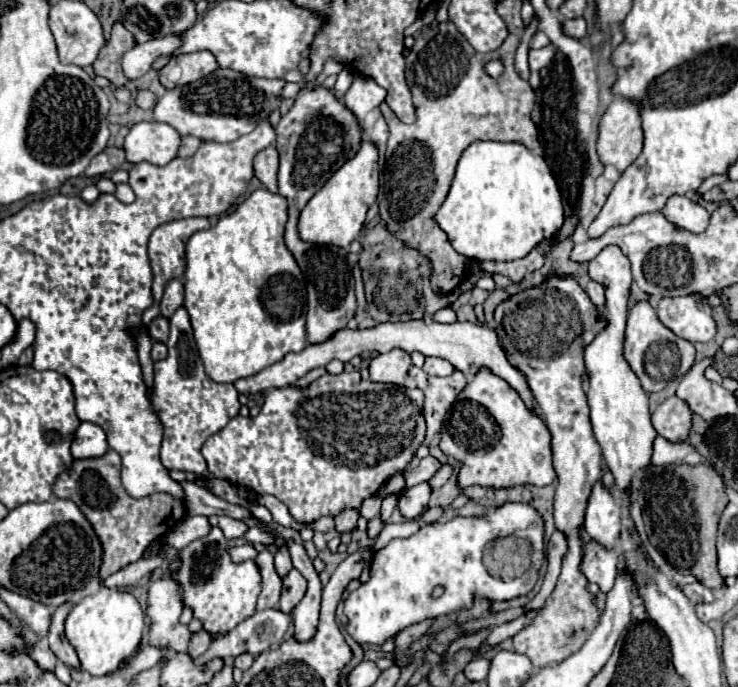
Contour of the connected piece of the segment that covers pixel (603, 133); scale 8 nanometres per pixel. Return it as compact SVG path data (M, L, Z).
M615 98L599 122L597 156L603 166L627 170L643 148L639 106L625 98Z

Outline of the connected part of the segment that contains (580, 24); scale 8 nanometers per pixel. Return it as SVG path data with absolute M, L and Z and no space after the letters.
M583 16L573 18L573 20L565 20L563 28L569 36L575 36L575 38L585 38L587 36L587 22L585 22Z

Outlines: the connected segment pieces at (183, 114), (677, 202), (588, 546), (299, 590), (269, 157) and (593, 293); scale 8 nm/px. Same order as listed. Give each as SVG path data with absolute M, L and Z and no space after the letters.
M223 68L215 72L187 86L167 90L167 94L157 100L155 120L173 126L181 136L191 134L203 142L233 142L239 136L255 130L259 122L267 120L267 116L279 108L281 90L285 86L283 80L249 78L241 72Z
M671 196L661 212L673 226L693 234L699 234L709 226L709 212L687 196Z
M589 540L583 542L583 558L581 558L581 574L599 586L601 592L609 592L615 576L617 576L617 552L599 546L599 542Z
M291 570L283 578L283 594L281 594L281 610L291 612L307 592L307 580L299 570Z
M269 146L265 150L261 150L255 156L255 176L261 180L261 184L271 190L277 192L277 168L279 168L279 156L275 146Z
M589 282L587 284L587 294L589 294L589 298L593 300L593 304L597 306L597 308L603 308L603 298L605 298L605 290L603 290L603 286L599 284L599 282Z

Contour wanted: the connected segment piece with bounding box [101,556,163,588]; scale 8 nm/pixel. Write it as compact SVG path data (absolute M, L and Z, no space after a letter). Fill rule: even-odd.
M151 556L151 558L141 558L139 562L133 562L133 564L127 564L123 570L117 570L115 574L111 574L109 578L101 580L103 586L107 588L119 588L119 586L131 586L131 584L137 584L143 576L151 574L157 566L163 564L163 558L161 556Z

